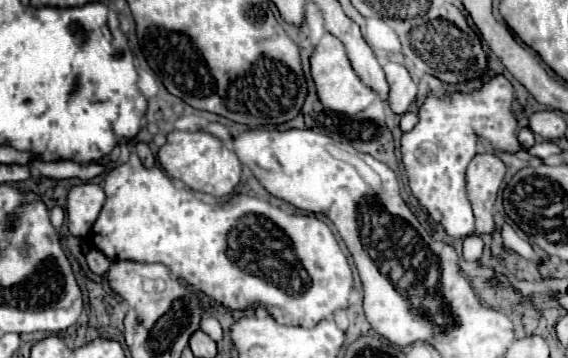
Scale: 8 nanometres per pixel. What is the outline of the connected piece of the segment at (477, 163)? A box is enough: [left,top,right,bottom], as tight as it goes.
[467,153,505,235]

